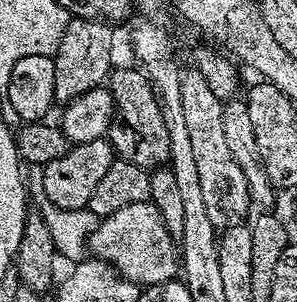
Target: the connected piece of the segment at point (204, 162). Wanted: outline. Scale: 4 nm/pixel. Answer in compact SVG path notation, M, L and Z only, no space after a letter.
M194 69L184 70L179 76L181 81L181 106L185 112L185 125L189 128L189 141L193 144L193 158L197 161L197 174L201 180L201 193L205 201L205 213L209 213L209 221L217 229L226 229L244 218L247 207L252 206L249 185L245 181L245 173L233 161L233 153L229 153L229 145L225 141L221 113L224 100L209 89L209 81L201 77Z

